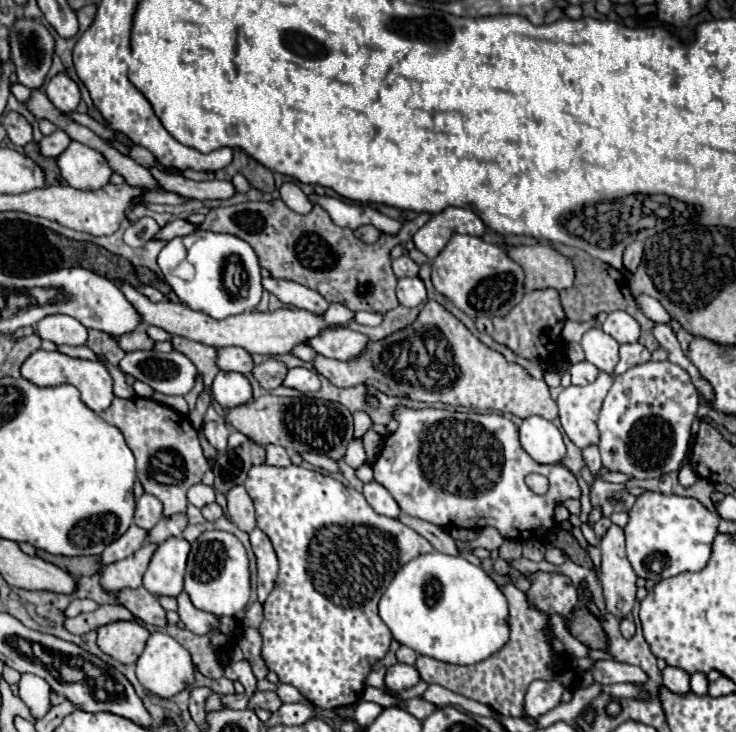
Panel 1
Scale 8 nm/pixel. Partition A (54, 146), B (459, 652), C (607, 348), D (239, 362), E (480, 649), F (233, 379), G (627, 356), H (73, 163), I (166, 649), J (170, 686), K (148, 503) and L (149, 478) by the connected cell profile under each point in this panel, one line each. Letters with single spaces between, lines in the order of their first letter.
A
B E
C
D
F
G
H
I J
K
L

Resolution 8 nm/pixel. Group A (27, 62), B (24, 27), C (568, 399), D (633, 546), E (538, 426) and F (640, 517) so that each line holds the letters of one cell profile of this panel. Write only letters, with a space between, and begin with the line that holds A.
A B
C
D F
E

